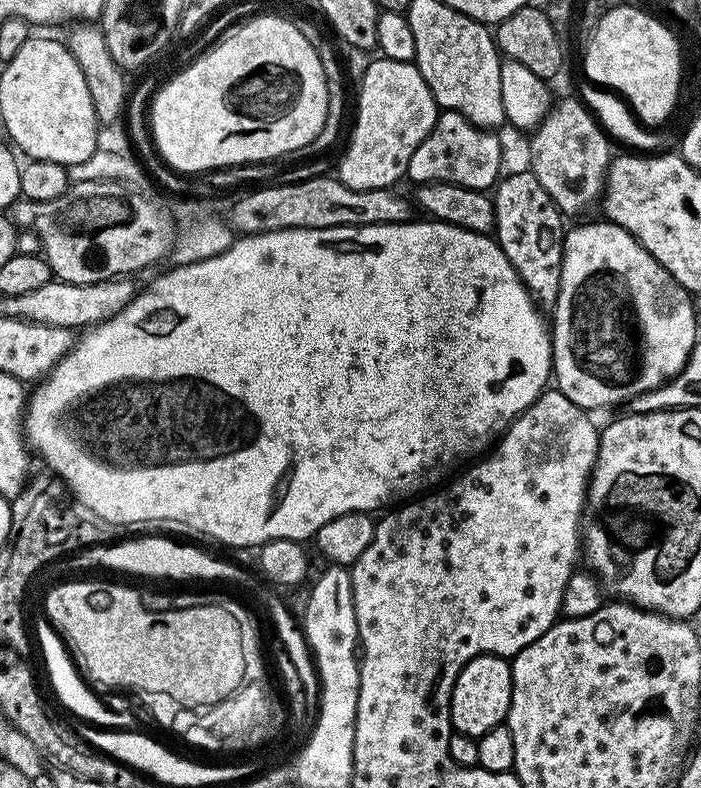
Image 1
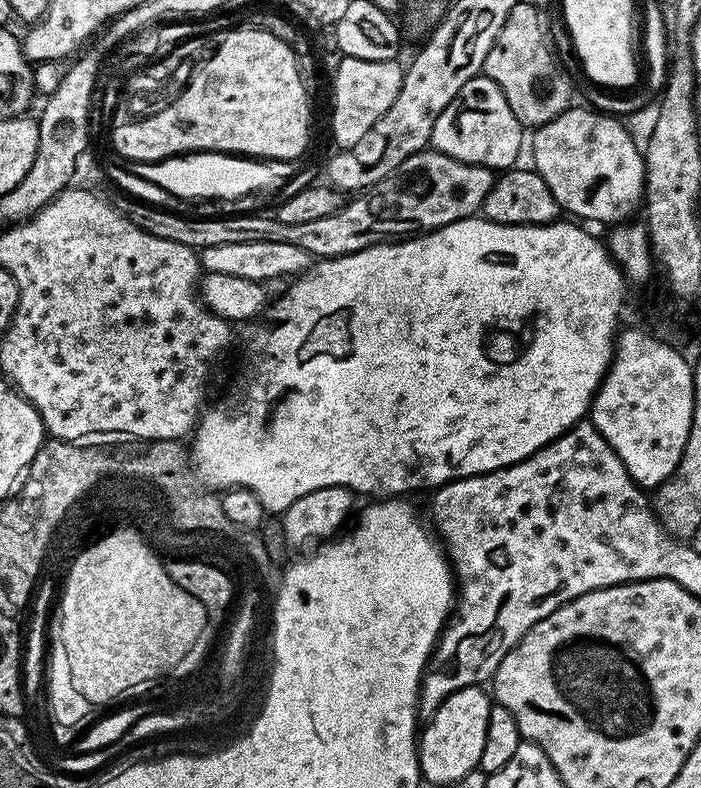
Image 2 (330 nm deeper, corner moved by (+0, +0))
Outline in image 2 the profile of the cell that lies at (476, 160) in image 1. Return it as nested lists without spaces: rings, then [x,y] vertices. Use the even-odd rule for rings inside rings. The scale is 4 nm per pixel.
[[[481,74],[470,78],[470,82],[466,82],[458,94],[454,94],[454,102],[450,102],[450,106],[438,114],[438,122],[434,122],[432,131],[431,147],[467,164],[508,170],[519,161],[516,159],[520,156],[520,147],[523,144],[525,147],[524,132],[518,118],[514,118],[514,110],[510,110],[510,102],[506,102],[502,90],[498,90],[490,77]]]

